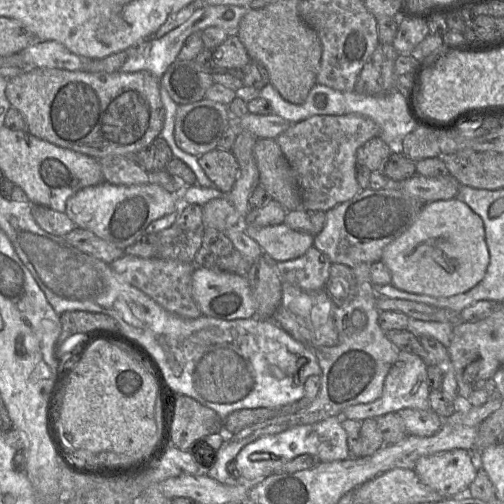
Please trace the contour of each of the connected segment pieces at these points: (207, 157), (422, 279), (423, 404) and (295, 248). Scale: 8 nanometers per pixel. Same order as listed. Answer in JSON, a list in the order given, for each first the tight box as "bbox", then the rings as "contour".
[{"bbox":[198,149,239,193],"contour":[[[214,149],[198,157],[198,161],[213,187],[229,193],[239,175],[239,164],[231,151]]]},{"bbox":[381,198,490,297],"contour":[[[457,198],[424,204],[412,225],[384,247],[381,261],[391,272],[391,284],[400,290],[433,297],[467,292],[484,279],[490,261],[484,223],[478,214]]]},{"bbox":[342,351,430,421],"contour":[[[399,351],[396,362],[390,368],[383,385],[382,395],[369,403],[361,403],[347,407],[342,416],[363,421],[367,418],[378,418],[389,412],[399,412],[403,409],[427,410],[430,408],[430,386],[427,379],[427,363],[418,355]]]},{"bbox":[245,219,314,262],"contour":[[[245,219],[245,233],[252,238],[262,248],[264,254],[273,262],[288,261],[296,259],[304,255],[309,248],[313,246],[314,235],[312,233],[306,233],[298,230],[294,230],[288,227],[285,223],[266,226],[266,227],[251,227],[246,224]]]}]

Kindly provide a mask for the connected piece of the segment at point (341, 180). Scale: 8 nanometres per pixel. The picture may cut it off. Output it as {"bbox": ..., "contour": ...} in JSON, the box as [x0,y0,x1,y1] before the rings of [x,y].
{"bbox":[276,114,379,212],"contour":[[[358,114],[315,115],[292,124],[279,135],[276,141],[297,176],[303,209],[327,212],[359,193],[361,189],[355,176],[357,151],[368,140],[379,135],[379,126],[370,118]]]}

